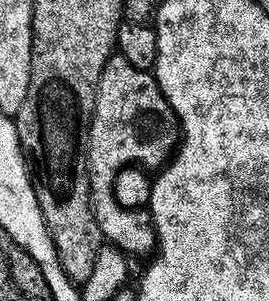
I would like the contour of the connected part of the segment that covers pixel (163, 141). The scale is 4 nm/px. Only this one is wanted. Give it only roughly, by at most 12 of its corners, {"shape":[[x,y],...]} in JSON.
{"shape":[[110,58],[89,124],[102,239],[152,255],[148,213],[115,200],[128,165],[162,169],[177,116],[150,71]]}

